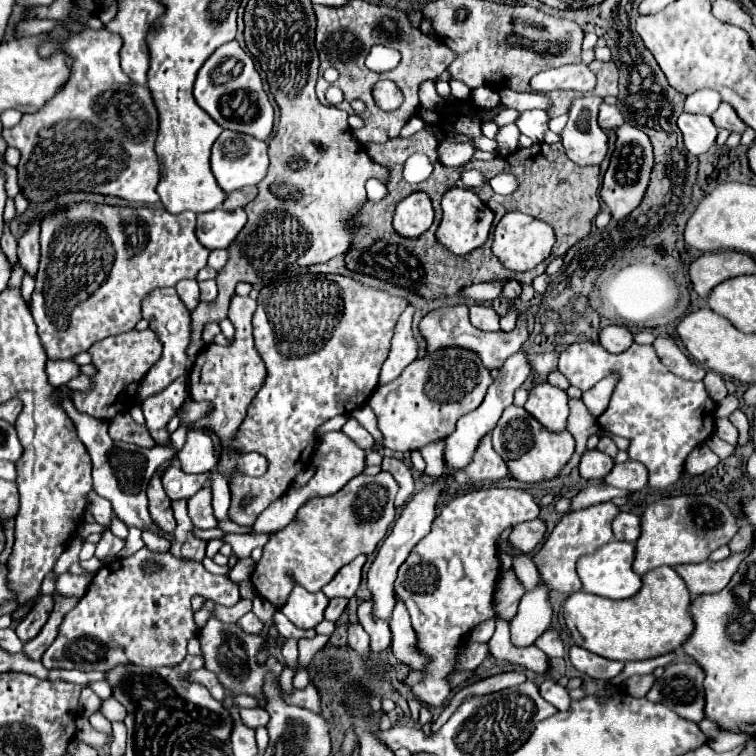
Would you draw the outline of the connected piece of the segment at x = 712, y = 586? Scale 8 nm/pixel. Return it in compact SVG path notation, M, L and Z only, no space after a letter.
M742 551L742 553L732 553L728 559L718 561L718 563L702 561L702 563L696 563L696 565L676 565L674 569L686 581L692 595L716 593L716 591L722 591L728 585L728 581L732 579L740 561L746 555L748 553Z

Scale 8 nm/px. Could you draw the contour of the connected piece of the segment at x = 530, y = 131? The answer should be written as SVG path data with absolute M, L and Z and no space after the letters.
M532 109L532 111L524 111L520 115L520 119L516 121L516 125L520 127L520 131L524 135L528 135L534 143L542 143L544 133L550 129L550 117L548 113L540 111L540 109Z

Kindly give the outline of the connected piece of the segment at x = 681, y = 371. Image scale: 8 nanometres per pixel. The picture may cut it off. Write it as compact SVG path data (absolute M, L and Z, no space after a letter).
M658 337L658 339L654 341L654 349L656 349L658 357L662 359L662 363L664 363L674 375L678 375L678 377L682 377L682 379L690 379L690 381L702 381L702 379L704 379L706 371L704 371L704 369L698 369L698 365L692 363L672 339Z

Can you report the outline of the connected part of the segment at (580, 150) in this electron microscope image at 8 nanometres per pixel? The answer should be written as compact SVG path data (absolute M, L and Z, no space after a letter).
M594 95L580 97L572 103L570 119L560 133L566 155L580 167L600 165L608 153L608 137L596 117L602 99Z

